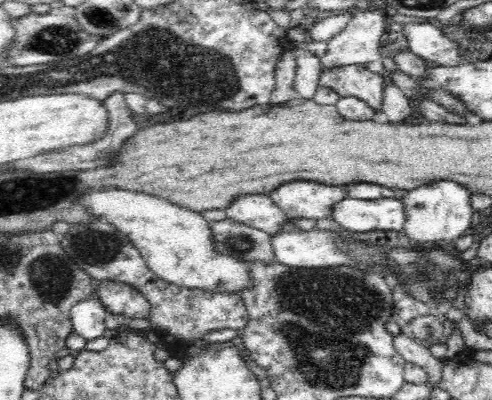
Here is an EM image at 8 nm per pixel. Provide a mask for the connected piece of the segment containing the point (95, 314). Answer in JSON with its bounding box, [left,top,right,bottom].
[70,293,108,341]

